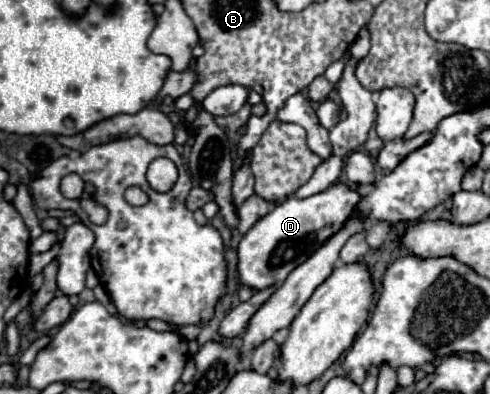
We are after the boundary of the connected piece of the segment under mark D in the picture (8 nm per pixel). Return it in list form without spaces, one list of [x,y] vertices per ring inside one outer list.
[[[334,183],[326,191],[306,199],[288,197],[278,203],[242,237],[238,245],[238,277],[242,285],[256,291],[280,285],[300,263],[310,257],[310,253],[334,237],[334,233],[338,233],[348,219],[358,217],[360,201],[362,195],[354,187],[348,183]]]

